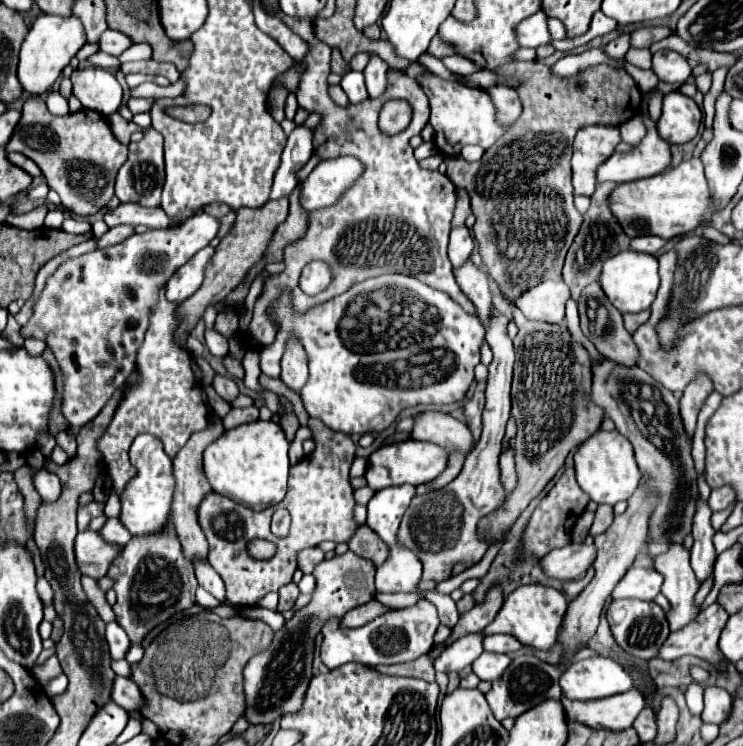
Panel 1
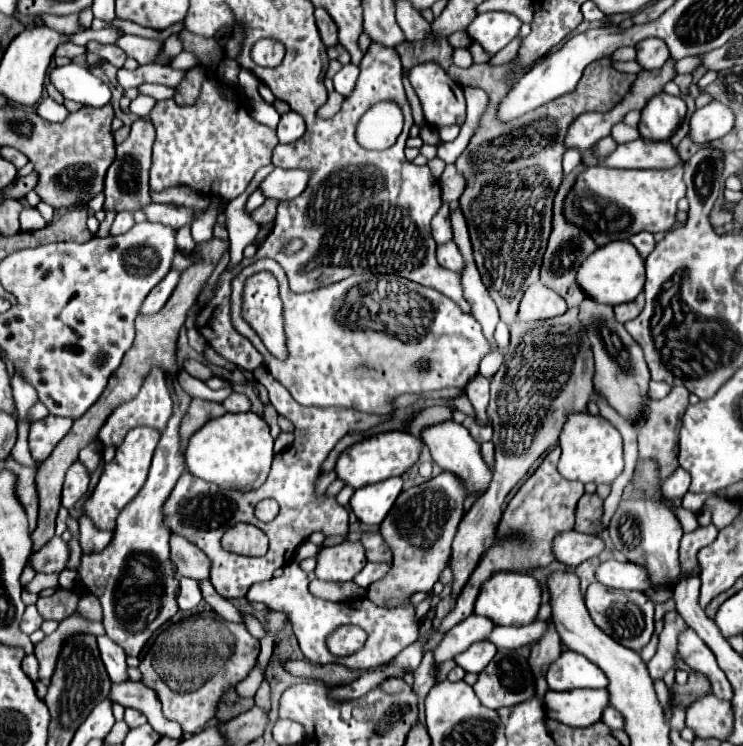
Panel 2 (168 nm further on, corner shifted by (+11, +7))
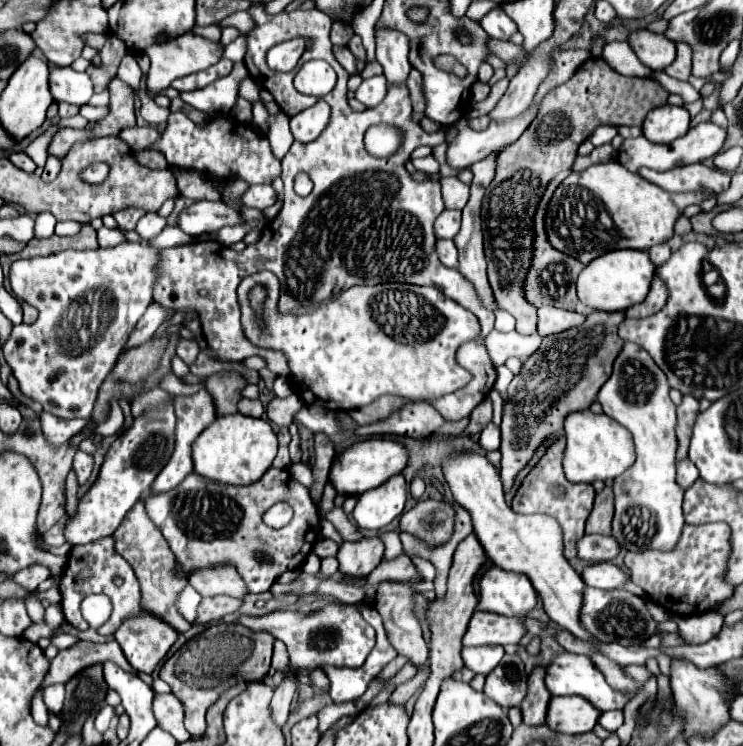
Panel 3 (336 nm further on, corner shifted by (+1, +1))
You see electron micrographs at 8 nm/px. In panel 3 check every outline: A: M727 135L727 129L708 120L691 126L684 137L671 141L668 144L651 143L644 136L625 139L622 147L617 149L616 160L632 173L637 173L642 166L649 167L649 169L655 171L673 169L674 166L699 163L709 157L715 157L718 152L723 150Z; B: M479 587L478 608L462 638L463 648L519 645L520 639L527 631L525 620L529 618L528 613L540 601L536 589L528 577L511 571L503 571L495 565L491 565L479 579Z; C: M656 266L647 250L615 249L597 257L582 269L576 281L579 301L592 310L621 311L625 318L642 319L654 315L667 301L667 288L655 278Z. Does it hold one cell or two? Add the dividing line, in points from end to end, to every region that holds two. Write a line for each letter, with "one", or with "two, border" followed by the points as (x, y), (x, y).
A: one
B: two, border (477, 610), (496, 612), (499, 615), (513, 616), (524, 620)
C: two, border (654, 277), (646, 296), (641, 301), (622, 311)

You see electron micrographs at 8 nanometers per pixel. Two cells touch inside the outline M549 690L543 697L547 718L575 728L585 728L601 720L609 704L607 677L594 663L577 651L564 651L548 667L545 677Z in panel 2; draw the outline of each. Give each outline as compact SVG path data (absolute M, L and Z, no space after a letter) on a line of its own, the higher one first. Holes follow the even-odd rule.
M564 651L548 667L545 677L549 690L602 689L607 687L607 677L594 663L577 651Z
M605 688L548 690L543 697L547 718L575 728L585 728L600 721L608 704L609 696Z

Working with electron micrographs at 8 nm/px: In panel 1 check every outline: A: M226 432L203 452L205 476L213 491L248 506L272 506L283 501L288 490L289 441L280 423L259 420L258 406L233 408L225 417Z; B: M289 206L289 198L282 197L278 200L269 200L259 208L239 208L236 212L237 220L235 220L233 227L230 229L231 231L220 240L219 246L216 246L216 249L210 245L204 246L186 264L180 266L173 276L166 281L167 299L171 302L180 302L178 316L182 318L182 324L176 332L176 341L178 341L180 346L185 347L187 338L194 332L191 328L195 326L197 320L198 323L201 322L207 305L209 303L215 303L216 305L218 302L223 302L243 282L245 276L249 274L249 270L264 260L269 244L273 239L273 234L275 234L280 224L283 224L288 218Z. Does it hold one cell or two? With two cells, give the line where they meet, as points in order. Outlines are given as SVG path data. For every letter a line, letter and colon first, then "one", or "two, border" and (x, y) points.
A: two, border (258, 420), (241, 423), (226, 430)
B: two, border (216, 249), (205, 266), (201, 285), (192, 295), (180, 303)

